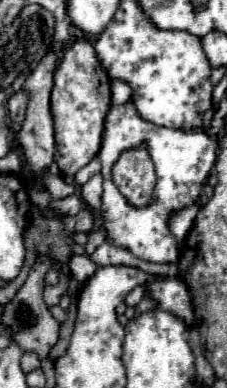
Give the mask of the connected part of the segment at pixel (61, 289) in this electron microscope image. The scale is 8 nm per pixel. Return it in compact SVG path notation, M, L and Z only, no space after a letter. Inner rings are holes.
M46 285L46 289L44 289L44 301L46 301L46 305L58 305L60 303L60 297L66 293L66 287L64 285Z

